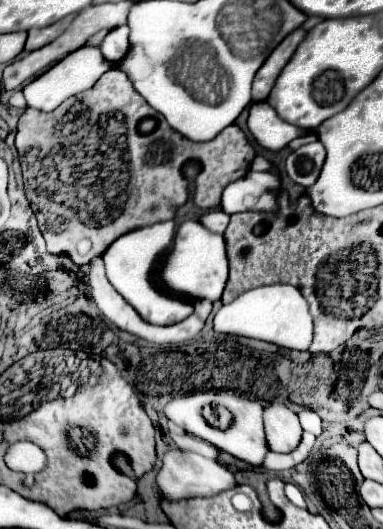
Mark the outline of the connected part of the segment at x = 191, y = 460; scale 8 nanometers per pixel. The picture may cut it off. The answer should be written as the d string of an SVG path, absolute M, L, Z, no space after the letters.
M171 450L163 456L163 466L155 478L155 490L159 494L159 500L169 500L169 502L183 498L197 498L197 496L215 496L233 486L235 486L235 476L227 466L219 464L217 460L209 460L205 456L181 450Z

